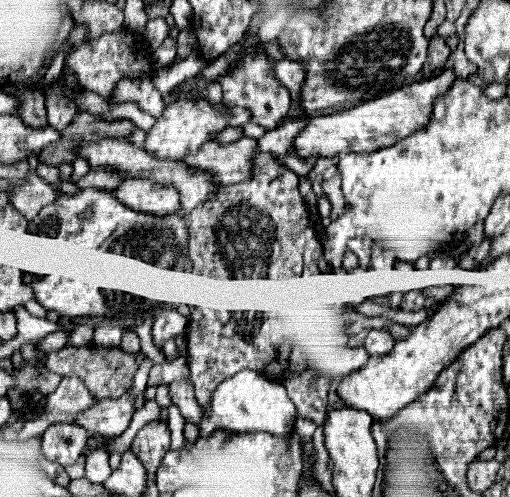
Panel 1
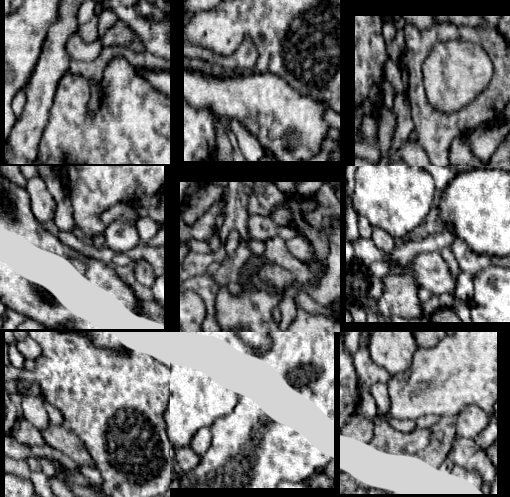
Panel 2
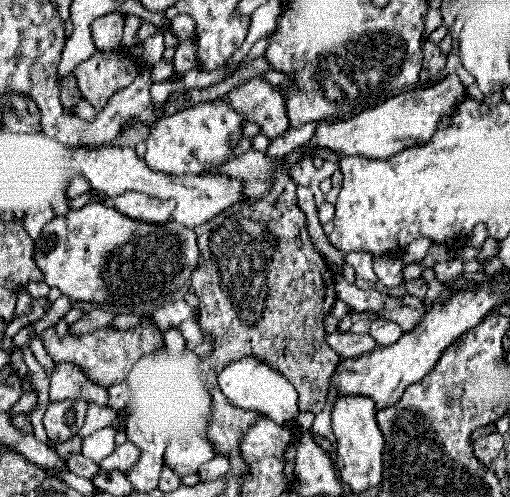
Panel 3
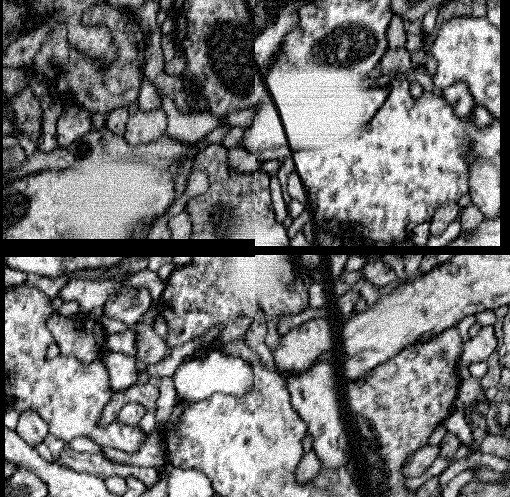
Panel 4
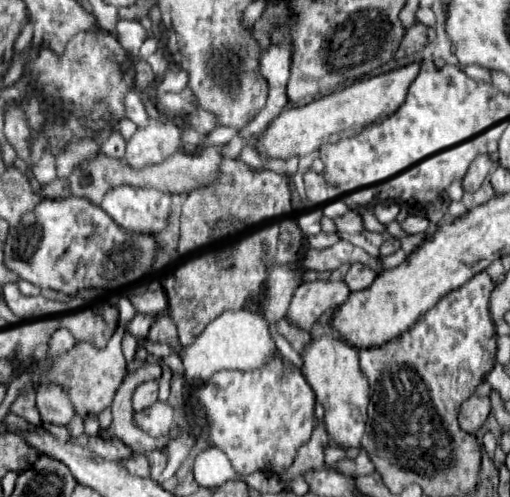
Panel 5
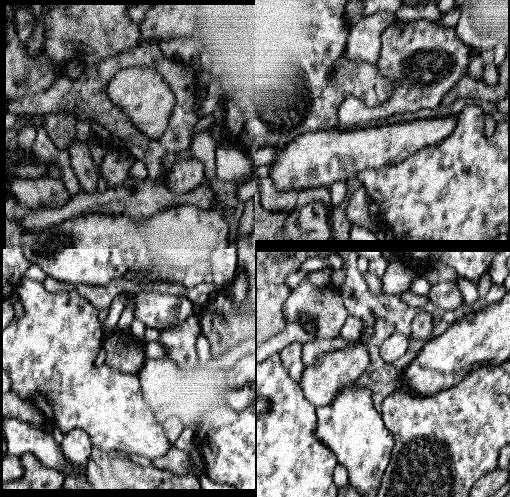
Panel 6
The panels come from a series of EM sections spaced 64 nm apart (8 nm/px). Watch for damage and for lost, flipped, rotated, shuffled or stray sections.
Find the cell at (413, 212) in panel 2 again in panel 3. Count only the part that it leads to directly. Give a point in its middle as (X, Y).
(151, 209)

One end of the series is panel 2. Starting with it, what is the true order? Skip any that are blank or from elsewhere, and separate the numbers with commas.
2, 6, 4, 5, 1, 3

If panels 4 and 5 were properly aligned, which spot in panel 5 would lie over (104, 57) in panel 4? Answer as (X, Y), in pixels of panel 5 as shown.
(91, 81)

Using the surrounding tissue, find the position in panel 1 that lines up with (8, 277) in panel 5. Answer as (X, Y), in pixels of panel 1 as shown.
(17, 300)

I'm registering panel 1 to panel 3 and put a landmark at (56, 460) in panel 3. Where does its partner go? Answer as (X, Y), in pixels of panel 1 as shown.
(54, 478)

